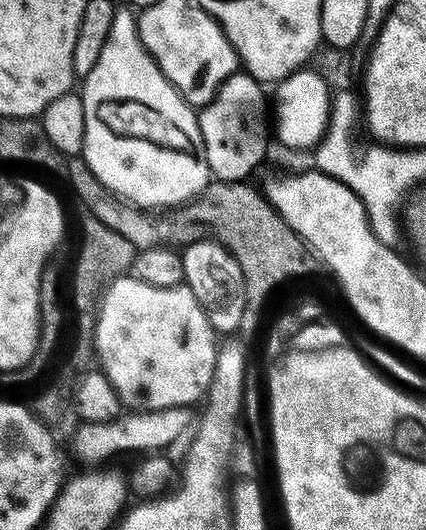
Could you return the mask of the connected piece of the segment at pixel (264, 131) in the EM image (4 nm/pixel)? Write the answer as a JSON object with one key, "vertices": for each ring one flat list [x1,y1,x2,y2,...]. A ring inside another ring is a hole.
{"vertices":[[233,74,224,79,209,104,199,109,200,133,208,171,217,180,247,181,268,152,270,140,270,104,264,101,260,81,247,74]]}

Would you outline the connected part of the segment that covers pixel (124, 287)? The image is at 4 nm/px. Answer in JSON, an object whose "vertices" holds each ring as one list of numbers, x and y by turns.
{"vertices":[[125,274,119,280,115,280,107,290,98,304,98,315,96,317,96,330,94,333,94,356,100,365,102,372,113,390,117,393,129,409,132,410,159,410,165,408,179,408,181,406,192,406,196,399,203,397,208,390,208,384,212,381,212,375,216,369,216,354,218,351,218,336,212,331,210,322,194,294,184,284,173,288,162,286,146,286,146,282,138,282,131,274]]}

